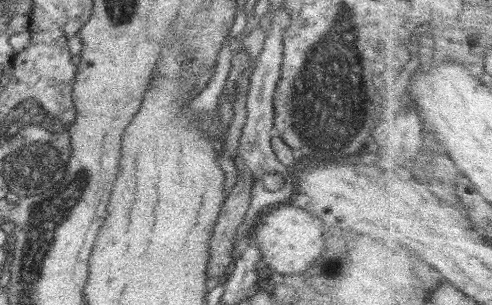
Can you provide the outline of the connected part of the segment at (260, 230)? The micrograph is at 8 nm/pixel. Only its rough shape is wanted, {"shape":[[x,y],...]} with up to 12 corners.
{"shape":[[290,202],[261,215],[251,237],[276,278],[323,255],[327,230]]}

